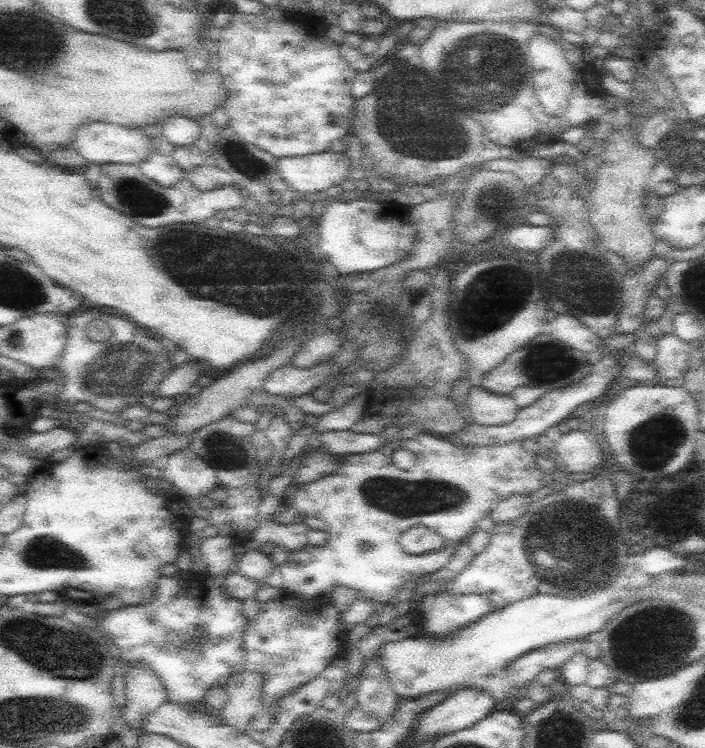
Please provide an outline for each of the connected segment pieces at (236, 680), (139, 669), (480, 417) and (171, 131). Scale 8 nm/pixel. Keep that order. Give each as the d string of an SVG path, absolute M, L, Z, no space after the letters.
M237 672L229 676L223 686L227 692L227 704L221 710L215 710L223 724L229 724L239 732L247 730L251 718L261 706L261 680L263 676L259 672Z
M143 660L129 662L125 672L125 714L123 720L131 728L143 730L143 720L167 702L167 688L161 676Z
M473 384L467 398L469 414L479 426L505 426L515 420L519 410L509 394L485 390L481 384Z
M169 116L167 120L159 122L157 128L161 130L159 136L163 136L167 142L173 144L173 148L187 148L199 140L201 126L197 120L191 118L177 118Z

